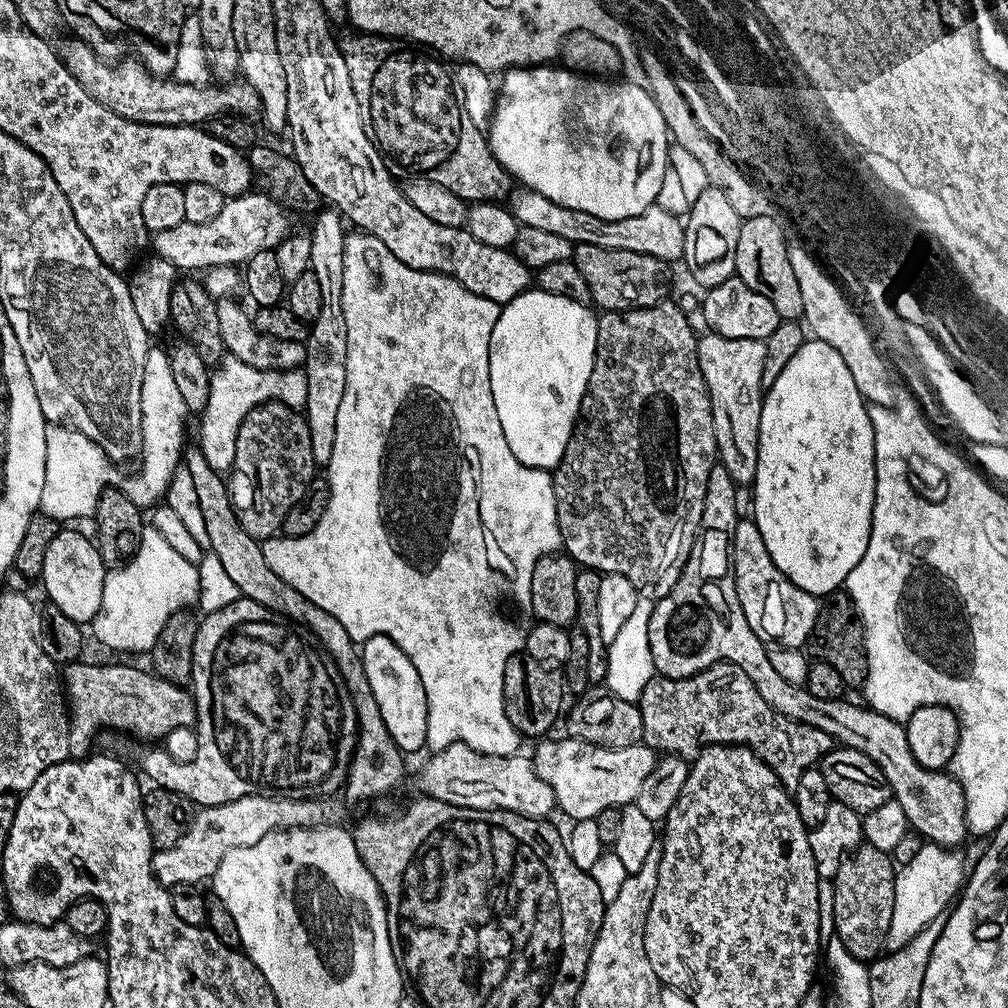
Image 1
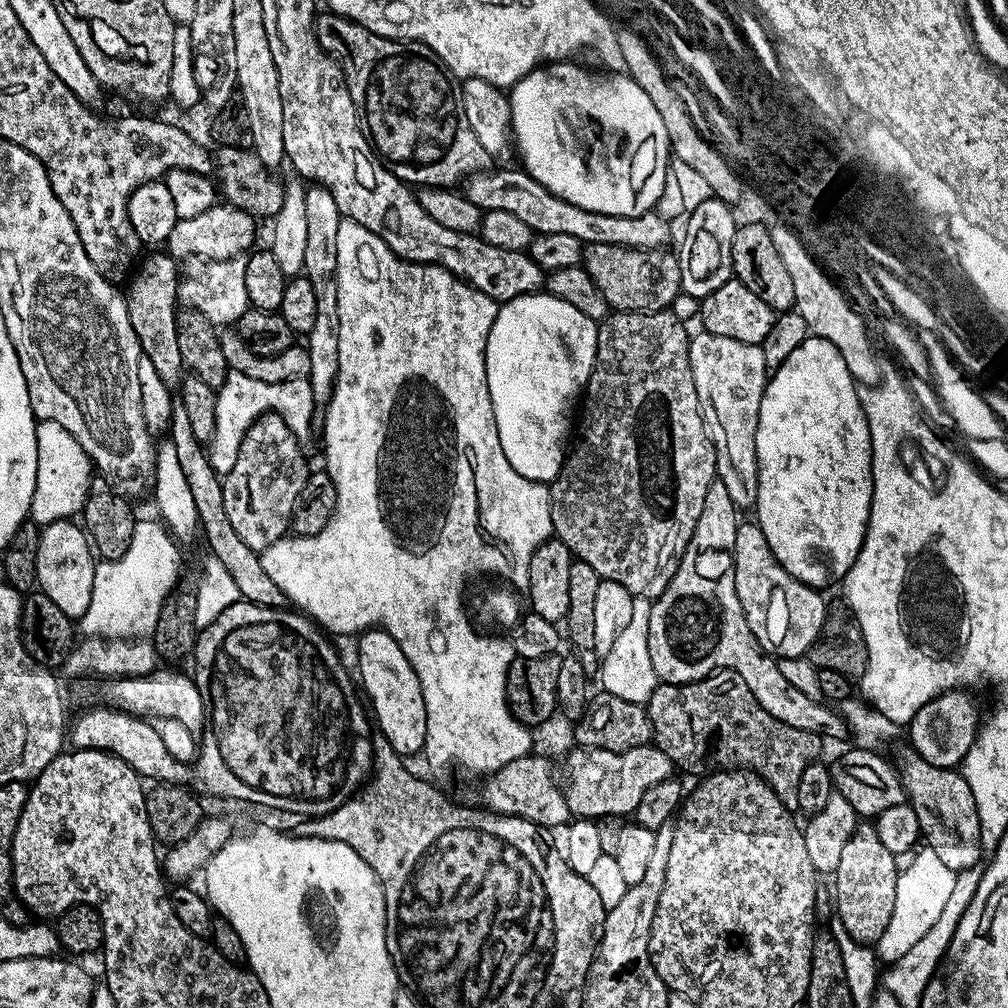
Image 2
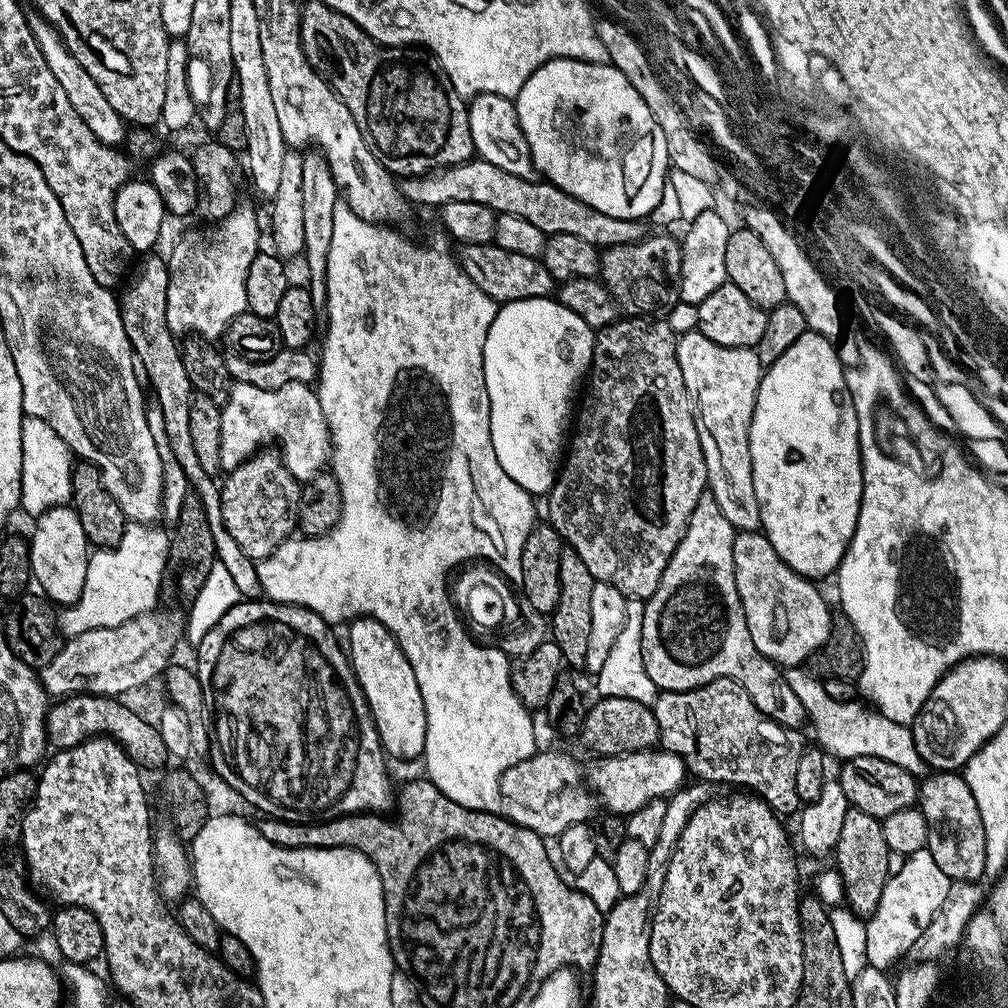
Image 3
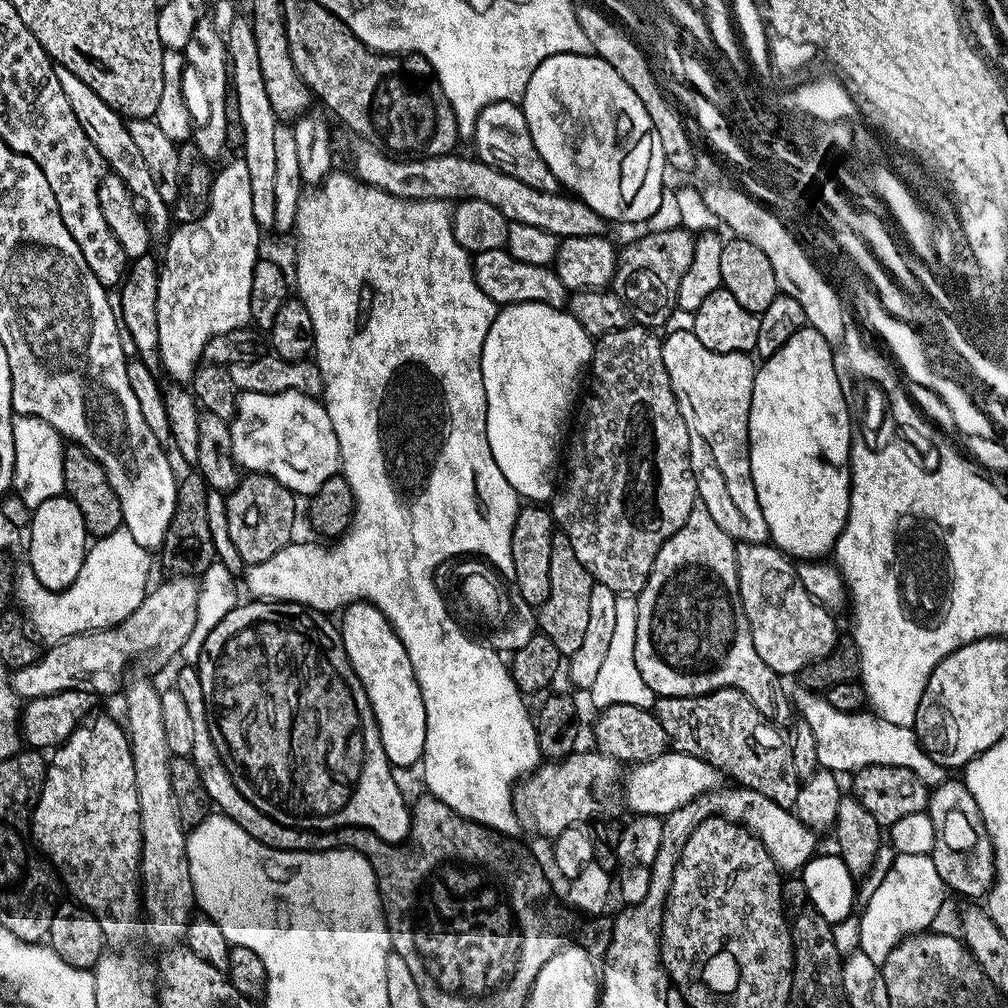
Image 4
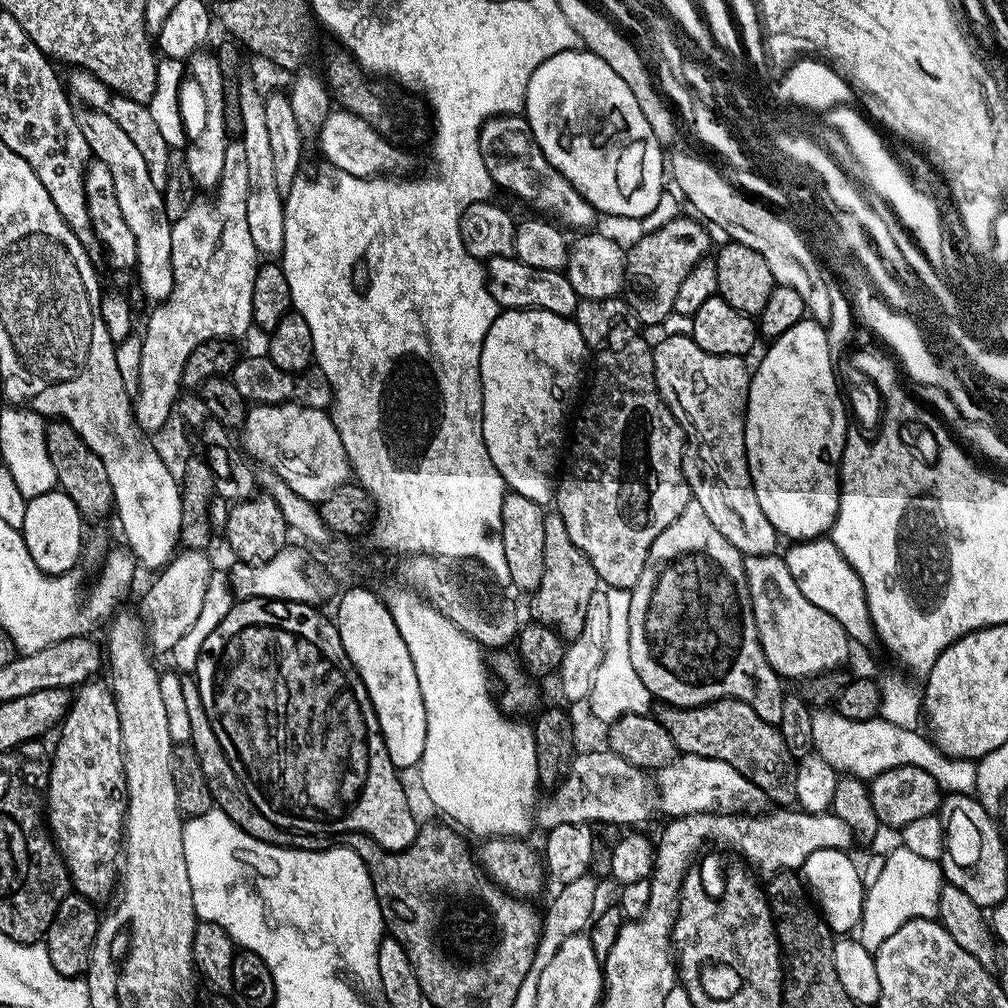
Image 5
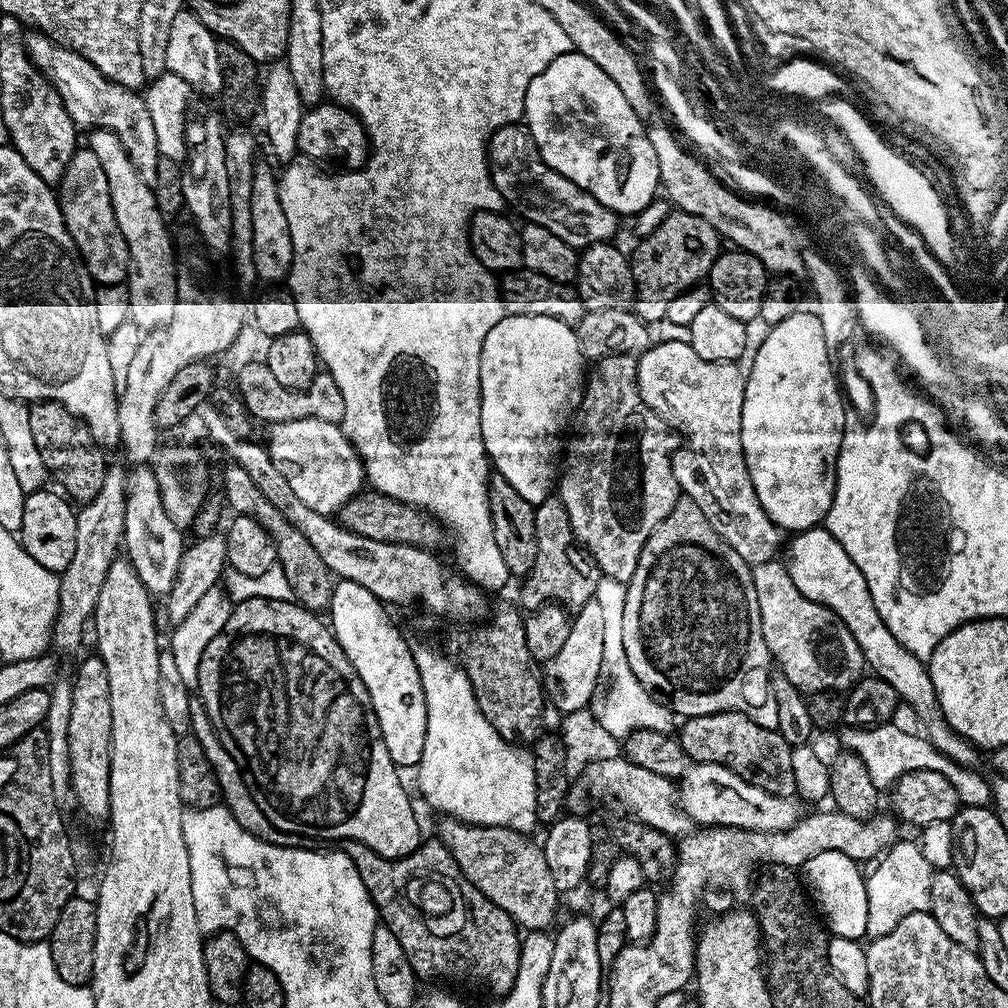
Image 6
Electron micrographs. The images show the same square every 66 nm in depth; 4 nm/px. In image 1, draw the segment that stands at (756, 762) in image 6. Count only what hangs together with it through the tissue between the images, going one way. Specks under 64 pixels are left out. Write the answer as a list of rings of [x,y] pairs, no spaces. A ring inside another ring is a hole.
[[[727,662],[715,664],[681,680],[656,674],[642,690],[638,707],[642,714],[643,743],[656,749],[657,753],[680,756],[691,762],[704,749],[715,744],[743,744],[745,748],[758,754],[758,758],[762,758],[762,762],[766,762],[770,770],[774,770],[774,774],[780,779],[780,785],[789,794],[795,794],[798,790],[798,778],[802,778],[808,768],[819,765],[820,759],[834,747],[830,734],[809,724],[800,724],[797,720],[786,718],[786,714],[775,712],[766,702],[766,698],[758,694],[754,682],[746,678],[746,670]]]

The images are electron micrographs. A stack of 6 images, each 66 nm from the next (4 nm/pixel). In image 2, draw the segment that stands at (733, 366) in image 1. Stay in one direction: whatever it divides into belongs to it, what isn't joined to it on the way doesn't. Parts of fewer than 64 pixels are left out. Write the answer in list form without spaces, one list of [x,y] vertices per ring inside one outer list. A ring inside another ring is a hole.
[[[700,330],[697,331],[696,336],[693,335],[688,341],[688,357],[690,358],[690,370],[694,378],[694,386],[698,390],[698,402],[704,414],[705,426],[710,426],[708,434],[714,434],[712,445],[716,451],[716,468],[722,468],[722,475],[718,478],[726,478],[726,488],[730,488],[730,498],[736,503],[737,509],[744,510],[744,508],[751,509],[756,502],[756,495],[758,494],[758,466],[756,465],[756,431],[758,430],[758,414],[762,406],[762,398],[764,397],[764,387],[768,385],[768,377],[770,375],[768,367],[766,366],[766,358],[764,357],[764,350],[761,345],[751,344],[750,342],[738,342],[738,338],[722,338],[722,334],[710,334],[709,332]]]

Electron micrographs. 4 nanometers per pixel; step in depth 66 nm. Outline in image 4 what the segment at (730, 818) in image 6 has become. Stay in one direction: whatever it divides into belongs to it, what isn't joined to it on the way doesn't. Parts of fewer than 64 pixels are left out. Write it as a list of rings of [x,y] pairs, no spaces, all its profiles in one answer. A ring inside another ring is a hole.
[[[663,752],[653,760],[643,760],[641,764],[631,765],[622,780],[623,803],[629,813],[654,815],[661,818],[669,816],[674,810],[686,806],[695,796],[711,792],[721,783],[721,773],[711,768],[704,760],[694,758],[685,752]]]

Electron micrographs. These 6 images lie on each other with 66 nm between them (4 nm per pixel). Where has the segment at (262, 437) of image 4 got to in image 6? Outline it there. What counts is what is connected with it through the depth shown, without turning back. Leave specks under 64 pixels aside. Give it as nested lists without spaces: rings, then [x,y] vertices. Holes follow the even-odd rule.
[[[302,418],[278,422],[267,432],[266,449],[278,470],[302,502],[318,514],[331,517],[339,513],[341,506],[365,487],[364,464],[340,424],[332,424],[322,418]]]

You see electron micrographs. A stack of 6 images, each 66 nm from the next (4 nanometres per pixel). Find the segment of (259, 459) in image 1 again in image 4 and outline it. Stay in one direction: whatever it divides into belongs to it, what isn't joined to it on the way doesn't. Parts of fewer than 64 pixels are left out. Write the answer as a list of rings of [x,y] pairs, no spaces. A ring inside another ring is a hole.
[[[262,472],[245,475],[235,490],[227,493],[226,526],[230,530],[230,542],[234,542],[234,550],[238,550],[245,565],[266,562],[290,543],[292,527],[296,524],[296,503],[297,497],[290,489]]]

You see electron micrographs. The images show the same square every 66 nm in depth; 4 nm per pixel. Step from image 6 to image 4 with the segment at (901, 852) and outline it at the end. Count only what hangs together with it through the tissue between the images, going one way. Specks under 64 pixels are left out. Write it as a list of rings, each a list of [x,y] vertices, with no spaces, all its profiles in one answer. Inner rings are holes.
[[[902,854],[896,856],[893,861],[893,864],[885,870],[880,885],[873,890],[872,897],[869,898],[868,905],[865,906],[864,913],[860,916],[860,922],[857,919],[858,916],[853,914],[833,925],[834,940],[842,956],[848,956],[858,948],[858,951],[866,954],[872,962],[883,966],[886,958],[890,958],[890,950],[894,950],[894,946],[898,946],[900,941],[905,940],[907,936],[929,931],[931,923],[934,922],[938,908],[946,899],[946,889],[932,857],[922,854]]]

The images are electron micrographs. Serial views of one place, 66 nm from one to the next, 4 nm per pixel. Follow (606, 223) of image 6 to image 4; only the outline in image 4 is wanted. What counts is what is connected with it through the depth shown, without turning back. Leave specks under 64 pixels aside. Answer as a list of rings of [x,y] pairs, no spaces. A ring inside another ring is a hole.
[[[495,100],[493,104],[488,104],[474,117],[476,123],[476,152],[475,155],[482,162],[510,174],[510,178],[518,178],[518,182],[526,182],[526,186],[534,186],[534,190],[543,192],[555,192],[558,185],[550,166],[542,162],[542,154],[534,146],[534,138],[530,138],[530,126],[524,117],[523,107],[519,103],[511,100]]]

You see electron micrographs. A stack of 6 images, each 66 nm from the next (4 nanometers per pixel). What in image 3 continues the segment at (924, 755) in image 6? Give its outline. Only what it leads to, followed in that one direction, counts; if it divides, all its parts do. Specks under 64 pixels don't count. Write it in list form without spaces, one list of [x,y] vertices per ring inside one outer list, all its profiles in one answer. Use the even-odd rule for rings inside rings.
[[[788,666],[783,669],[782,675],[790,690],[794,690],[798,702],[802,702],[807,723],[812,723],[812,728],[820,739],[817,740],[819,747],[829,757],[837,756],[837,761],[843,762],[863,756],[876,756],[879,760],[894,762],[894,766],[902,766],[911,776],[917,778],[923,777],[929,771],[928,763],[922,758],[922,754],[918,754],[918,746],[914,746],[909,725],[890,722],[890,718],[856,700],[834,702],[834,698],[826,694],[824,680],[817,678],[811,671],[808,673],[803,672],[804,670],[800,666]]]

